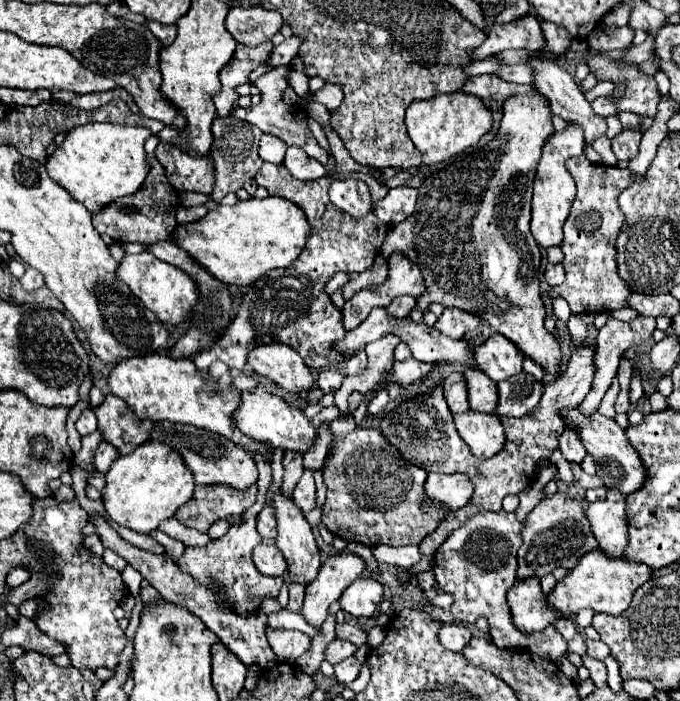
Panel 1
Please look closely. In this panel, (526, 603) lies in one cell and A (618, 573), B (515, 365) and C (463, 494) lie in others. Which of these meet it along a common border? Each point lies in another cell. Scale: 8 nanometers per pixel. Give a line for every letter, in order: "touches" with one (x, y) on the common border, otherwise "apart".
A: touches (552, 606)
B: apart
C: apart

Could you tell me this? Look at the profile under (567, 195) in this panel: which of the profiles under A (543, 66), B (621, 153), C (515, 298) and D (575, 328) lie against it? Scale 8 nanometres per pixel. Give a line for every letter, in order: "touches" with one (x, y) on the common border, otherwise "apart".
A: touches (579, 129)
B: apart
C: touches (532, 193)
D: apart

